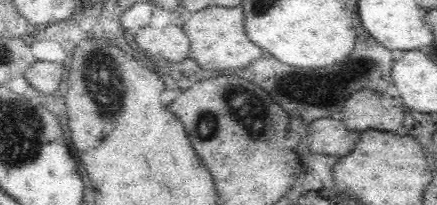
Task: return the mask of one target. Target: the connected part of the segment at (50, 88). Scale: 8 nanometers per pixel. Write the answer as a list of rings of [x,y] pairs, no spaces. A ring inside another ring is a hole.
[[[36,61],[26,67],[24,77],[26,78],[30,92],[38,91],[44,95],[52,95],[58,91],[62,74],[65,73],[66,64],[63,62]]]

